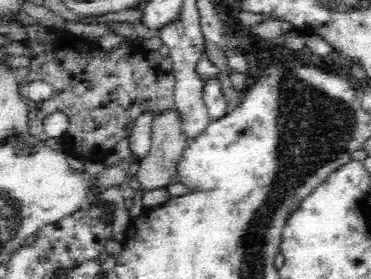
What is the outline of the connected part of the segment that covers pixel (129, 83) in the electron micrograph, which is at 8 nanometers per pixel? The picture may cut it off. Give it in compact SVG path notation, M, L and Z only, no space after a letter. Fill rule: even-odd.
M35 19L31 24L22 24L26 38L22 43L28 46L30 50L30 64L25 69L22 69L19 77L20 97L26 103L27 128L28 135L35 136L42 142L43 120L50 116L53 112L60 112L70 119L69 127L66 132L66 140L69 140L72 145L72 152L84 156L84 158L103 158L110 154L110 150L116 146L124 138L128 138L128 126L136 123L142 115L150 115L152 122L157 119L157 116L168 115L174 108L174 89L175 76L172 74L160 74L160 68L154 67L146 62L144 54L136 54L132 43L136 42L132 37L130 41L120 44L112 48L112 50L96 50L94 48L56 48L50 42L56 42L56 38L52 40L50 34L46 32L46 27L42 26ZM43 80L52 86L53 95L50 100L43 103L30 104L26 98L26 86L29 82Z

